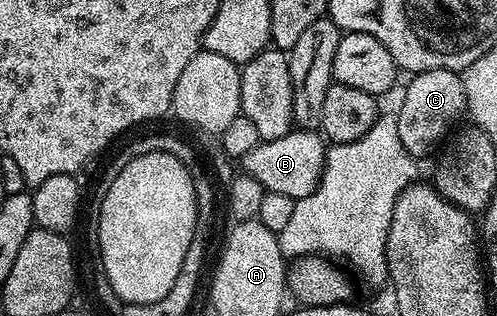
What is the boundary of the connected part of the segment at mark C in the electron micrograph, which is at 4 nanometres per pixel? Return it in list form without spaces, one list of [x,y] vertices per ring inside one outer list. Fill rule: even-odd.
[[[446,68],[416,73],[410,80],[412,81],[405,92],[405,100],[397,108],[399,138],[402,139],[404,149],[414,159],[421,160],[433,150],[435,152],[458,123],[457,118],[466,109],[465,90],[460,75]]]

